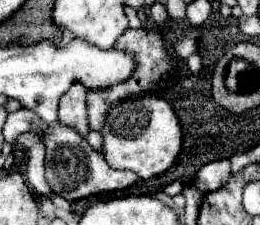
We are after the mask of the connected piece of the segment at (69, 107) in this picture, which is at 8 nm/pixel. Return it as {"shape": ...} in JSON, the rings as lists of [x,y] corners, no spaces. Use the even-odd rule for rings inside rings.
{"shape":[[[73,82],[73,86],[59,100],[59,122],[67,124],[71,128],[77,128],[83,136],[89,130],[87,110],[85,110],[85,94],[87,94],[87,90],[83,88],[83,84]]]}

